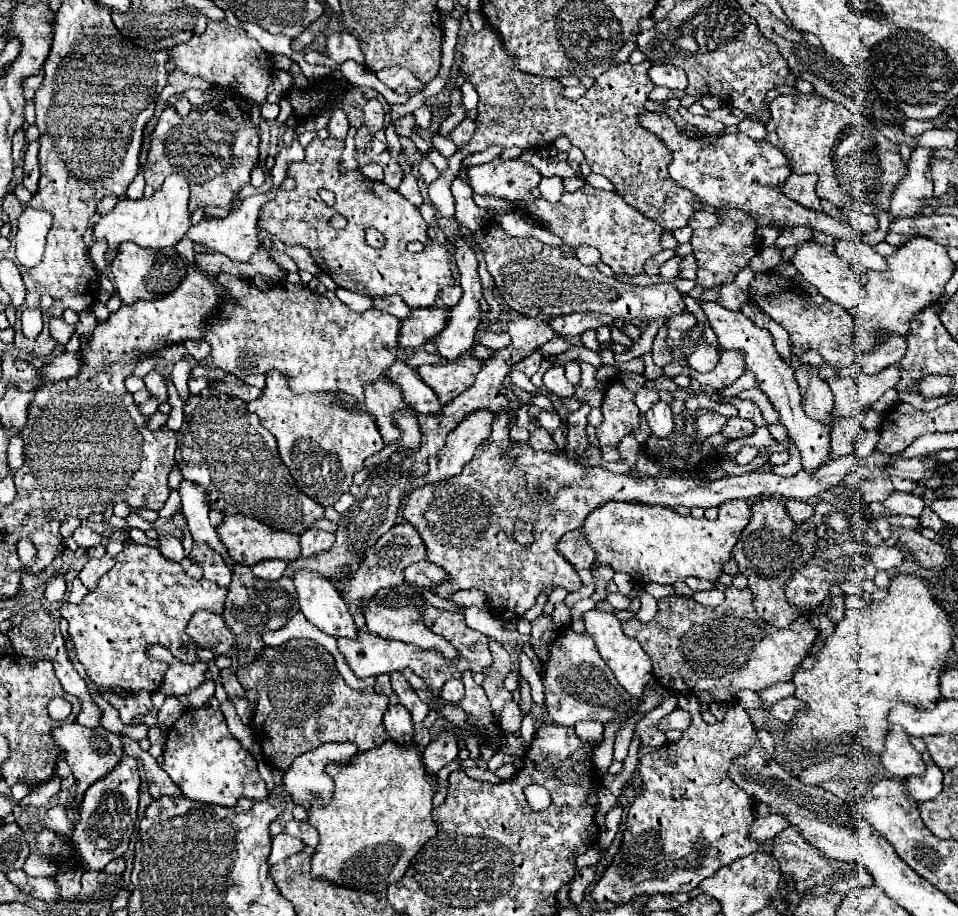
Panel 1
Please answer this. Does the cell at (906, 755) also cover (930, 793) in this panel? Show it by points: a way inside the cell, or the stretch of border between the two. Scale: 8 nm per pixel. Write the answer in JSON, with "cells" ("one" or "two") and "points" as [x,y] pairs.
{"cells":"two","points":[[905,780],[911,776],[922,776],[926,772],[926,764],[924,763],[923,755]]}

